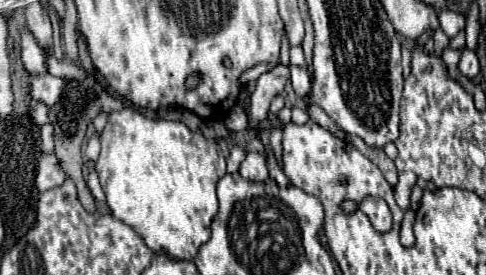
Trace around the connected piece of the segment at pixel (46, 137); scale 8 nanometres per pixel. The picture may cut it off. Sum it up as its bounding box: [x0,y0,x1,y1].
[40,124,54,153]

